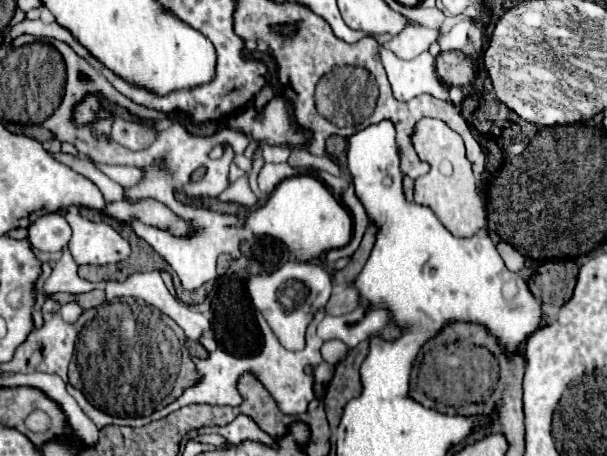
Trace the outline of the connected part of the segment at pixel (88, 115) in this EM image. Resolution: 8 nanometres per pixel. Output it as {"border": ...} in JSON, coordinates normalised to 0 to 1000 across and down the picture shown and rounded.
{"border":[[[142,213],[142,221],[125,235],[125,270],[129,274],[145,270],[148,261],[155,261],[158,243],[161,243],[161,221],[155,213]]]}

